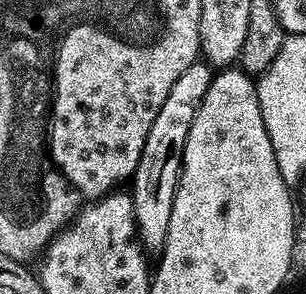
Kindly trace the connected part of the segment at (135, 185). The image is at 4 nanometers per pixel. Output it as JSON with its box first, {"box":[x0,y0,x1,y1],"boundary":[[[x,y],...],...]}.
{"box":[129,60,212,255],"boundary":[[[196,60],[192,66],[185,68],[185,72],[181,72],[181,76],[177,76],[177,84],[169,88],[169,96],[165,96],[165,104],[161,104],[161,112],[157,112],[157,120],[153,120],[153,128],[149,128],[141,160],[129,179],[129,193],[135,213],[135,233],[139,235],[139,245],[148,255],[158,255],[167,239],[169,216],[173,213],[173,200],[179,183],[179,170],[183,167],[185,140],[193,124],[195,109],[201,104],[205,92],[209,92],[212,77],[212,67],[203,60]]]}

